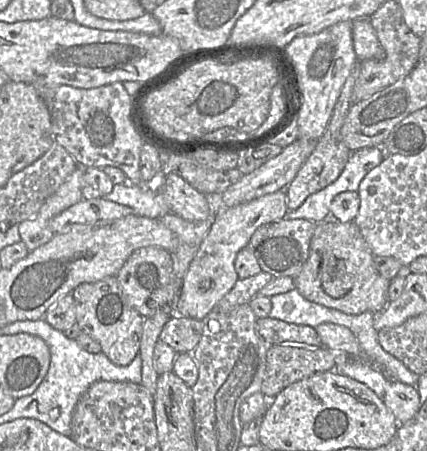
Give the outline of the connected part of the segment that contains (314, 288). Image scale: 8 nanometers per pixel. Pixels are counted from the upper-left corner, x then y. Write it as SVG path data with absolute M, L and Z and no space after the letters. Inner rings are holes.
M328 218L318 223L310 241L309 256L301 270L293 277L295 288L307 300L337 309L346 314L364 312L378 313L388 304L388 288L391 280L383 277L374 264L374 255L363 238L359 227L354 221L340 222Z

